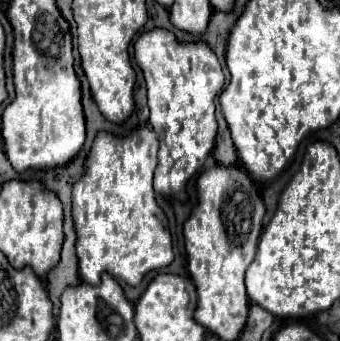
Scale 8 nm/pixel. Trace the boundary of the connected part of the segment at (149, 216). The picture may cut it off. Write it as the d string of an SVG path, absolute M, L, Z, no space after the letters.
M141 126L125 138L97 132L85 160L83 176L73 184L73 220L83 282L99 284L101 274L109 272L113 278L137 286L147 272L173 262L169 222L153 190L157 150L159 136L151 126Z

